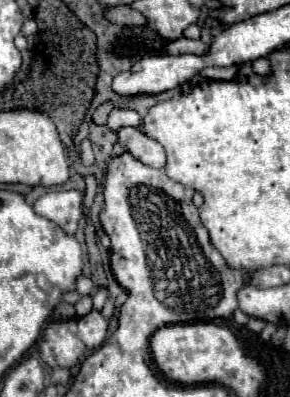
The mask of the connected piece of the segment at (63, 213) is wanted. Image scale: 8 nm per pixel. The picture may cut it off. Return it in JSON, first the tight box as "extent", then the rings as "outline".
{"extent":[35,189,85,235],"outline":[[[55,189],[35,201],[35,211],[61,225],[69,235],[77,231],[77,225],[83,219],[83,209],[85,193],[77,189]]]}

